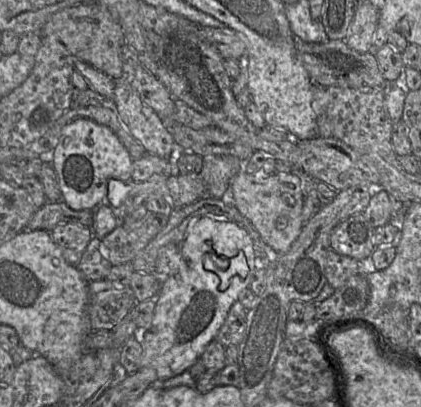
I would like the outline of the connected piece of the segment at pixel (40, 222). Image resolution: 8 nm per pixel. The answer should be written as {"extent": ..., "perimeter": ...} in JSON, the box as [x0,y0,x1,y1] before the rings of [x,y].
{"extent":[26,200,93,232],"perimeter":[[[63,200],[46,202],[37,209],[26,225],[26,230],[46,230],[50,232],[55,226],[63,223],[76,223],[91,227],[93,210],[72,210]]]}

